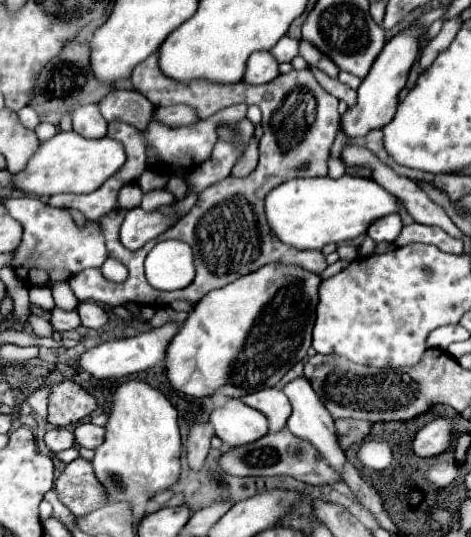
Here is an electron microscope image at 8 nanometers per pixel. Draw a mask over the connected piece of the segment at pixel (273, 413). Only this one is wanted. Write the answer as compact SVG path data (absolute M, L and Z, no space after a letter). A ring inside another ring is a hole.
M268 387L268 389L256 391L252 395L246 395L242 401L266 415L272 433L286 427L286 421L290 417L290 403L282 389Z

